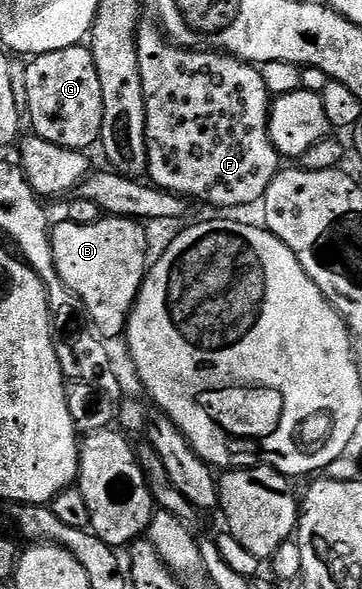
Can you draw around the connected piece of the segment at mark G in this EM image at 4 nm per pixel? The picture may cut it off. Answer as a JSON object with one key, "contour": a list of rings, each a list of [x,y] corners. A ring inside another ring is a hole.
{"contour":[[[78,46],[76,48],[64,48],[63,50],[55,50],[54,52],[48,52],[42,56],[32,57],[28,61],[29,64],[25,68],[25,96],[23,92],[23,104],[27,109],[27,120],[33,123],[32,131],[38,136],[42,136],[47,142],[55,142],[55,146],[63,146],[64,148],[70,148],[76,152],[85,152],[89,150],[89,147],[96,145],[101,138],[101,127],[103,126],[103,90],[99,86],[99,70],[95,70],[95,58],[92,51],[88,47]]]}

